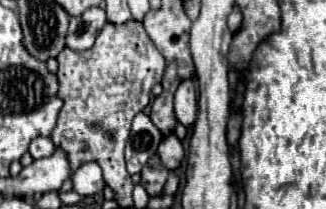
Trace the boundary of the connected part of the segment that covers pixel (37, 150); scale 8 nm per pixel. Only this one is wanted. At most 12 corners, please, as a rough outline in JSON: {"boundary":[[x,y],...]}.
{"boundary":[[50,138],[30,144],[32,158],[52,156],[56,146]]}

